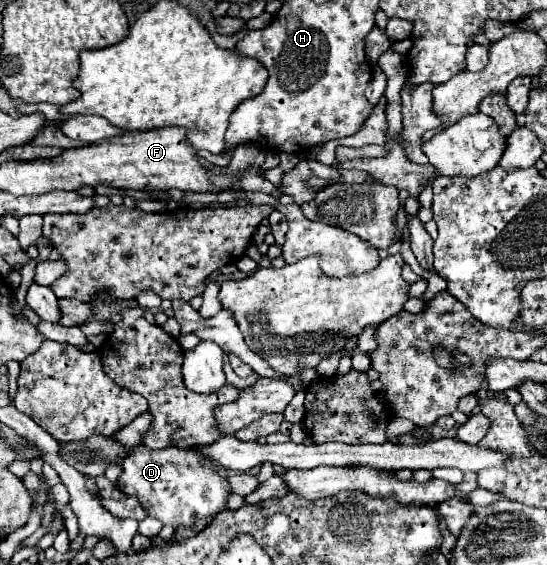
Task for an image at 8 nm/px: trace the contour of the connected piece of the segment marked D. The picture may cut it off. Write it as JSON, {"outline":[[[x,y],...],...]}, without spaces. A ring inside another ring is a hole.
{"outline":[[[146,445],[134,447],[124,459],[122,475],[116,485],[124,495],[136,495],[150,517],[156,517],[162,525],[172,525],[174,529],[192,529],[200,519],[216,517],[220,511],[226,509],[226,501],[232,495],[228,479],[214,469],[212,461],[208,461],[208,457],[200,449],[180,449],[176,445],[168,445],[164,449],[148,449]]]}

